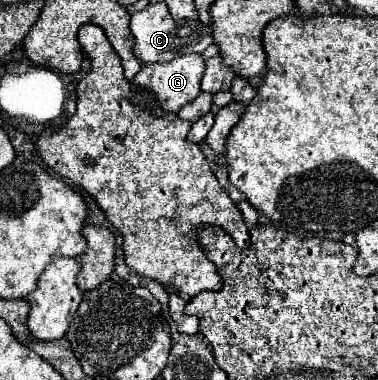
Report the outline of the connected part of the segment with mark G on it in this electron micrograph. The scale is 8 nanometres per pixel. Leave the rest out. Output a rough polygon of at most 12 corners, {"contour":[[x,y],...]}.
{"contour":[[186,54],[146,64],[134,92],[156,96],[164,112],[178,112],[200,94],[206,64]]}

